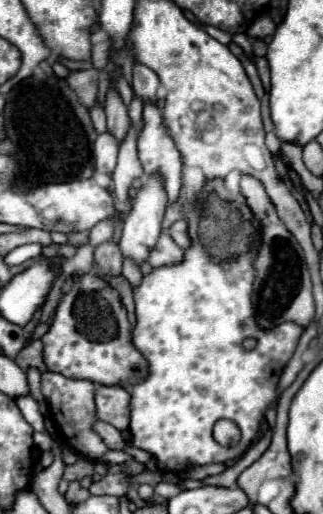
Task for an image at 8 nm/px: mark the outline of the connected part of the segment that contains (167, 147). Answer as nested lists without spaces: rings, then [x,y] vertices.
[[[145,104],[143,120],[145,126],[137,136],[139,160],[143,164],[145,176],[161,174],[163,190],[169,204],[173,204],[181,192],[181,154],[179,150],[175,150],[171,138],[167,138],[167,130],[163,130],[163,118],[157,106]]]

